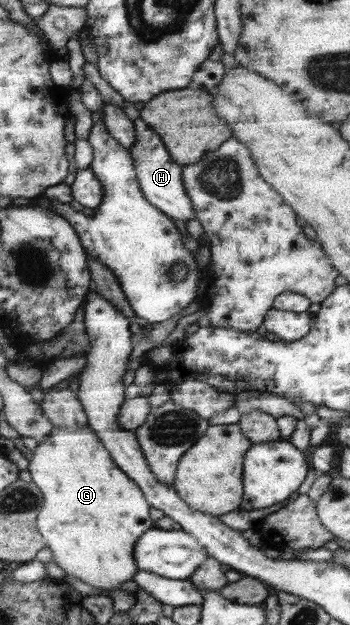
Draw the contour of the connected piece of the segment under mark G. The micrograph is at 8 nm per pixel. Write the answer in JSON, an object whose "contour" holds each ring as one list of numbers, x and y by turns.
{"contour":[[90,426,80,427,76,431,69,431,64,427,55,427,52,434,45,440,39,443,29,459,29,473,32,477,32,482,39,486,45,497,45,505,39,511,39,533,43,533,43,537,47,537,46,546,54,553,55,563,65,571,66,577,77,577,83,583,99,589,99,591,109,591,109,589,120,589,120,585,133,580,133,575,138,573,140,569,135,559,134,548,140,537,146,533,148,529,154,527,154,523,149,516,149,510,152,507,146,501,146,495,139,489,139,486,126,474,122,469,119,469,118,464,110,456,109,450,103,445,102,440,90,428]]}

